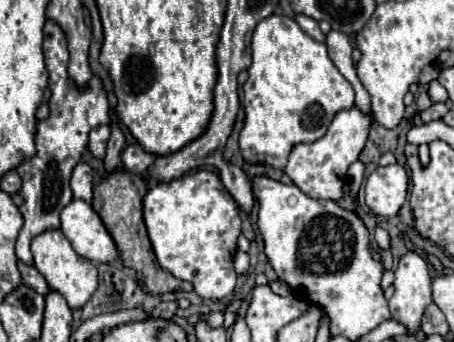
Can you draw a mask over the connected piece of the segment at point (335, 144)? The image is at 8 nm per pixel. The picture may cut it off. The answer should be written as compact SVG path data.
M358 105L338 111L332 119L328 133L308 145L296 145L288 157L288 165L284 173L298 185L308 197L312 199L332 199L338 201L342 197L342 187L346 181L346 171L350 163L354 163L364 149L364 143L368 139L370 127L374 125L374 115L364 113L358 109Z

